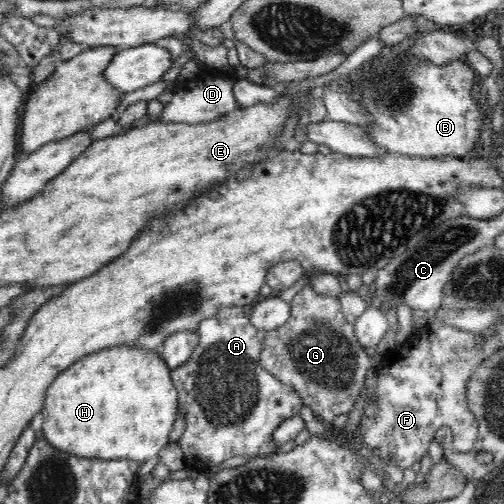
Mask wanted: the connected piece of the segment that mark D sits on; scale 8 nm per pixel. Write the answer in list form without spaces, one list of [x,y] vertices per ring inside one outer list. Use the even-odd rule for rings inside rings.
[[[204,68],[190,82],[184,82],[173,91],[170,102],[164,106],[159,122],[165,124],[185,123],[185,124],[207,124],[208,122],[221,120],[234,112],[236,108],[241,108],[234,95],[234,84],[237,78],[232,74],[222,74],[220,71]]]

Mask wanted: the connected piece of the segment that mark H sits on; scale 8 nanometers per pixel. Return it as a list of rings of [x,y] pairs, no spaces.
[[[128,345],[100,350],[80,358],[52,381],[45,396],[40,412],[45,439],[52,446],[74,456],[102,460],[128,459],[144,463],[156,457],[170,442],[168,434],[179,408],[179,394],[160,351]]]

